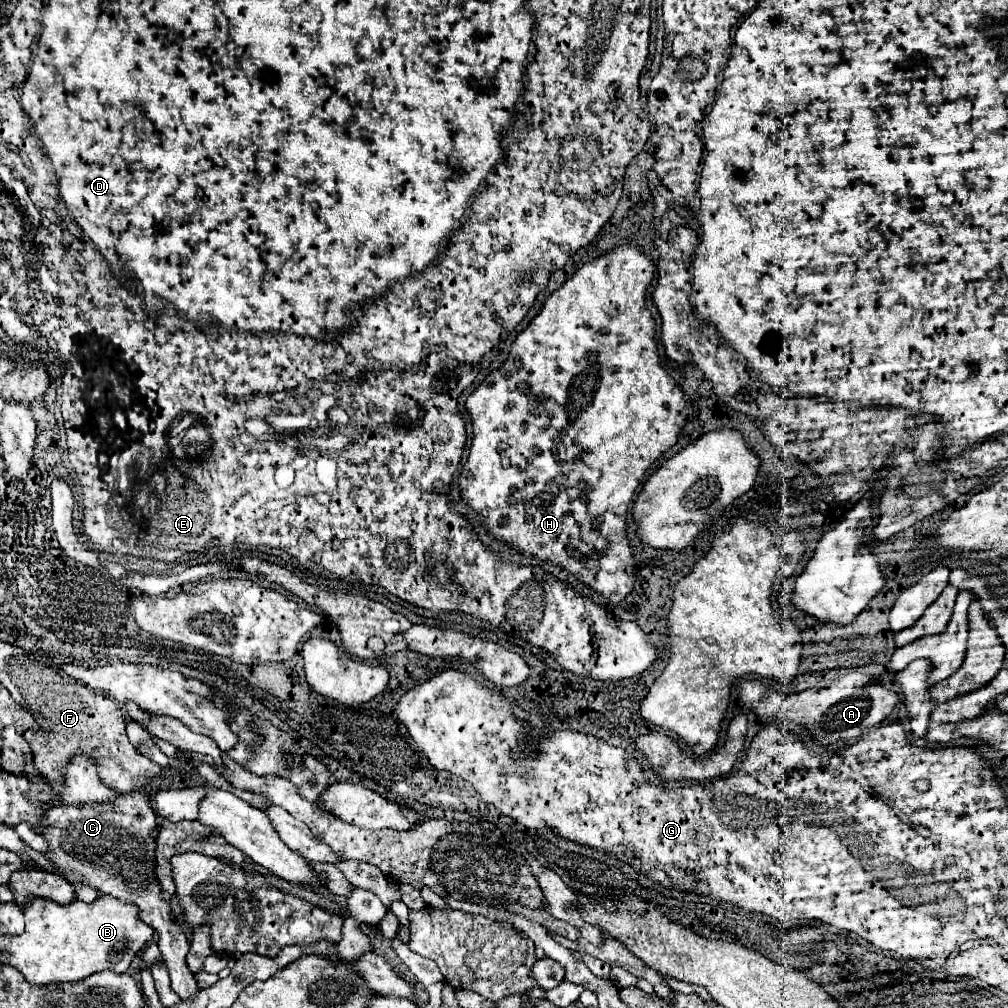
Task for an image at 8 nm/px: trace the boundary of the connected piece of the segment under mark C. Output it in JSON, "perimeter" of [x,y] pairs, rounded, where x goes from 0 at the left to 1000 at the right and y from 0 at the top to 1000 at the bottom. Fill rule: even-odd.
{"perimeter":[[[144,786],[118,788],[108,796],[78,798],[78,800],[53,800],[37,819],[37,827],[49,835],[51,845],[47,851],[53,861],[66,873],[90,877],[100,887],[110,887],[122,895],[134,897],[142,913],[158,927],[158,942],[166,954],[172,984],[180,992],[191,990],[199,980],[191,964],[186,960],[184,948],[188,944],[188,931],[184,923],[172,913],[168,897],[158,891],[160,881],[154,873],[154,837],[148,831],[150,821],[156,817],[148,790]]]}

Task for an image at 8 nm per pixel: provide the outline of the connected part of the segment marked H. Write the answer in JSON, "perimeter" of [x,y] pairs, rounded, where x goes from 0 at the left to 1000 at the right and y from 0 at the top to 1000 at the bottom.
{"perimeter":[[[614,242],[608,248],[588,256],[586,260],[578,262],[566,276],[559,280],[557,286],[553,286],[541,300],[535,312],[525,319],[525,323],[513,331],[507,353],[503,359],[497,361],[495,367],[487,369],[473,387],[467,389],[463,395],[463,407],[469,415],[469,438],[465,446],[465,454],[455,470],[455,484],[457,492],[463,496],[463,500],[477,508],[479,520],[485,524],[487,530],[491,530],[495,536],[505,538],[513,546],[533,552],[539,556],[547,556],[563,567],[570,569],[574,575],[578,575],[582,581],[586,581],[590,587],[596,587],[606,595],[606,599],[614,599],[626,585],[630,577],[630,569],[626,569],[624,575],[624,562],[630,562],[630,554],[626,548],[626,540],[622,534],[622,508],[624,498],[628,498],[628,492],[632,484],[636,482],[636,476],[640,468],[646,464],[646,460],[662,446],[666,444],[676,427],[682,421],[682,395],[676,387],[676,383],[664,373],[664,369],[656,363],[654,351],[652,351],[652,339],[650,339],[650,317],[640,302],[640,290],[650,276],[650,260],[638,250],[634,242]]]}

